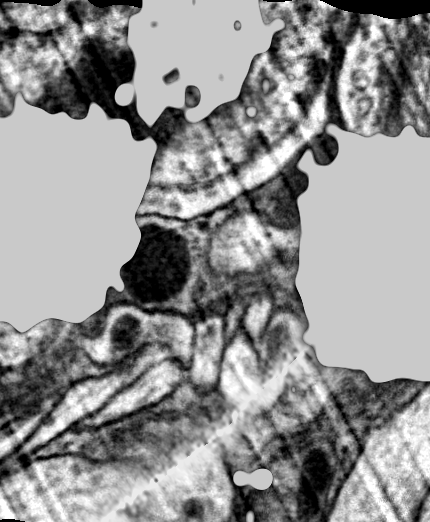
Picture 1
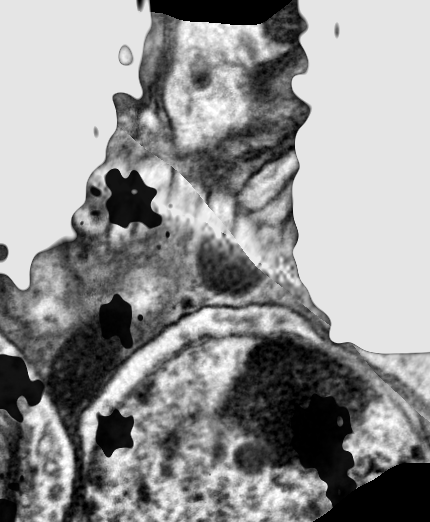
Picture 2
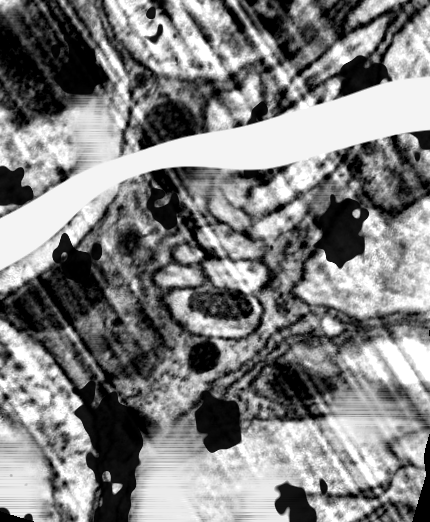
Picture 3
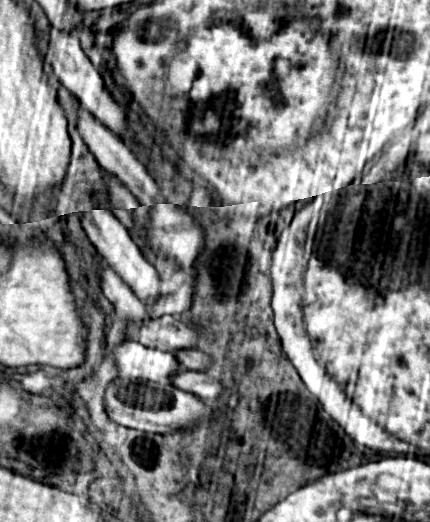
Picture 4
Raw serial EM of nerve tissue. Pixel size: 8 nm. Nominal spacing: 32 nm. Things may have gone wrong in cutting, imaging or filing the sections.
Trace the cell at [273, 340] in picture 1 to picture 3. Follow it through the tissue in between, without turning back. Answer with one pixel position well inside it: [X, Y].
[208, 311]

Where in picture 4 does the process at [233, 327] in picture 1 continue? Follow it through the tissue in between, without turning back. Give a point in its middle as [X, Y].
[192, 359]

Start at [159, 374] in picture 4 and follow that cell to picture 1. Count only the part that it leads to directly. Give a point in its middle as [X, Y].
[239, 384]

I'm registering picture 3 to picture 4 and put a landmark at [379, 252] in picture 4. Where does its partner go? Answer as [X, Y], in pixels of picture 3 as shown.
[33, 78]

